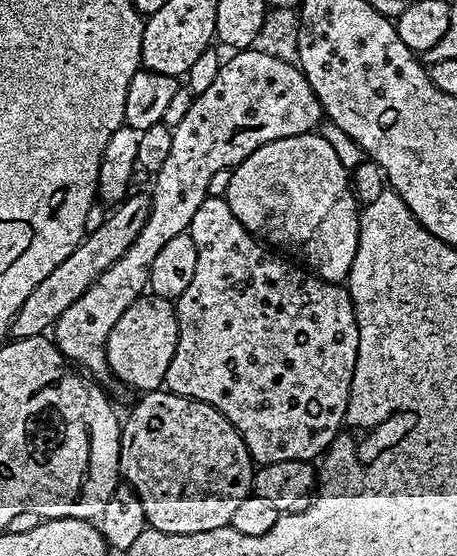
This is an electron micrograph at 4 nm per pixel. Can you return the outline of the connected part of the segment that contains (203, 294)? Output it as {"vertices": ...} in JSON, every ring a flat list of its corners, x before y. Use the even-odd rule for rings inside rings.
{"vertices":[[207,196,202,202,202,206,198,206,197,212,194,213,187,233,192,237,194,246,198,250,198,266,194,266,194,278,190,281,190,286,186,286,186,290,182,290,182,294,174,304,178,318,178,346,170,366,166,370,164,384,167,391,186,398,201,400,218,409,238,430,238,434,246,442,248,452,257,465,286,462,287,460,315,461,331,446,332,439,340,433,340,427,344,424,352,375,356,365,358,322,347,287,330,280,321,280,315,274,304,276,305,269,303,267,301,267,302,269,295,268,291,264,291,262,293,263,291,259,277,254,271,247,265,246,251,232,248,232,246,226,242,226,242,222,238,222,238,218,234,218,228,201,223,198]]}

